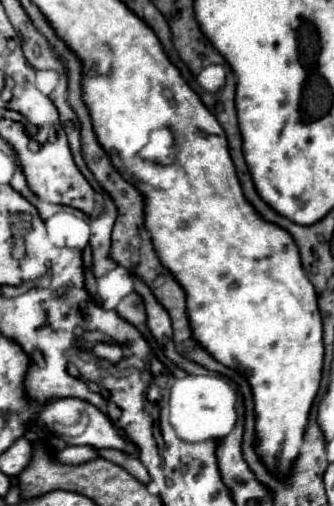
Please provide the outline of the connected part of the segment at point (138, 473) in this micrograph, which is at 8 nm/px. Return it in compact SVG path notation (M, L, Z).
M108 448L100 450L100 456L106 458L106 460L110 460L110 462L114 462L114 464L118 464L118 466L122 466L124 470L128 470L134 478L138 478L138 482L150 484L150 474L148 474L146 466L142 466L140 458L128 456L128 454L120 452L120 450L108 450Z

